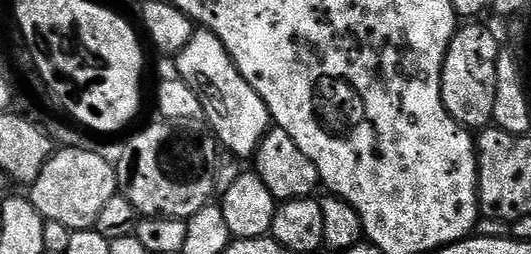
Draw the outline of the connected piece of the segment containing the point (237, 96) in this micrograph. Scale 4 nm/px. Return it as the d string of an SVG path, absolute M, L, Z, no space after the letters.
M194 31L191 42L175 58L176 75L199 98L205 111L205 120L218 145L226 152L233 152L242 158L256 157L257 147L271 127L271 117L263 98L239 74L235 62L227 54L223 42L213 32Z

